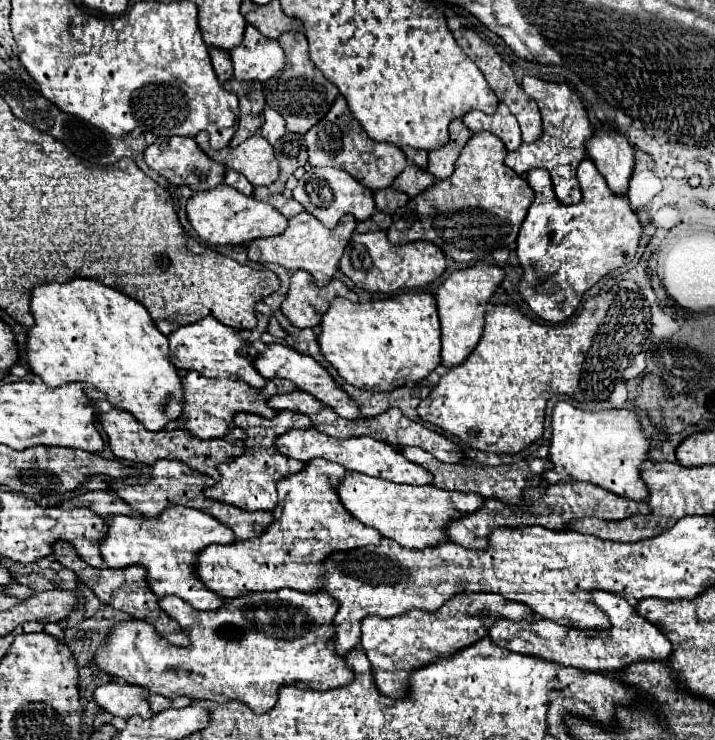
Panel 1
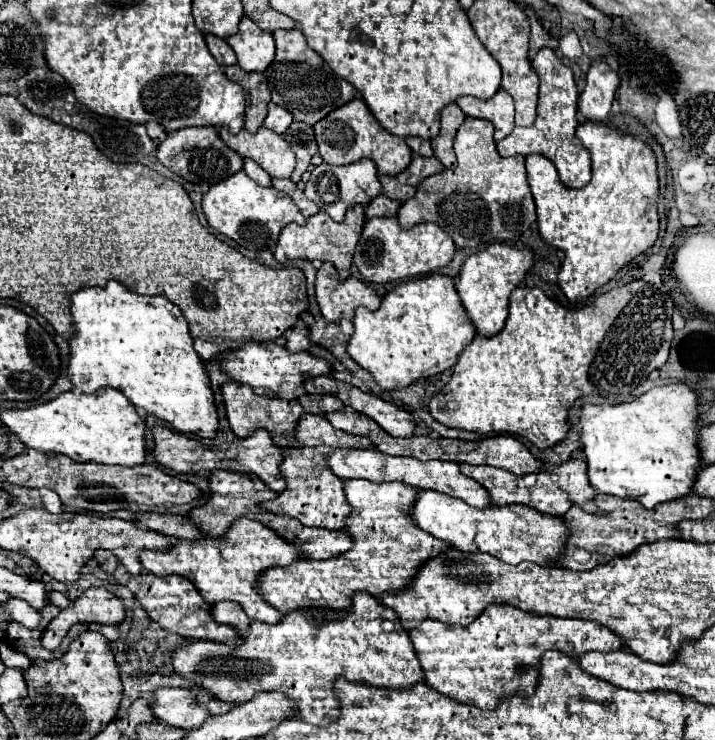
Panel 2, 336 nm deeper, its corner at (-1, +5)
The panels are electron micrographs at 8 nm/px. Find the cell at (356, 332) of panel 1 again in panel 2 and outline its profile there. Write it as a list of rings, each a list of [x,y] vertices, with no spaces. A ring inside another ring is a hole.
[[[428,274],[398,284],[384,296],[380,310],[370,312],[368,308],[358,308],[352,322],[354,334],[348,342],[348,354],[376,378],[382,390],[400,390],[420,378],[430,378],[452,368],[458,362],[460,352],[476,336],[476,328],[472,328],[474,324],[460,302],[454,280],[444,274]]]

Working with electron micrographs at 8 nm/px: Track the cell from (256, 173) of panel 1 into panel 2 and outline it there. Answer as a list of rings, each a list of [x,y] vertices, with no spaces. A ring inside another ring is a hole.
[[[222,126],[220,138],[242,158],[256,160],[272,178],[290,178],[296,166],[296,156],[288,142],[266,126],[256,134],[250,134],[246,128],[240,130],[240,134],[230,134],[230,130]]]

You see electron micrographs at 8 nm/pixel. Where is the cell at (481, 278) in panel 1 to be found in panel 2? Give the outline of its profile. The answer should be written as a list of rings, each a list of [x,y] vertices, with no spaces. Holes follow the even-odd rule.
[[[490,244],[486,250],[468,256],[456,280],[456,290],[480,336],[494,336],[504,328],[508,316],[510,292],[524,280],[532,264],[534,264],[534,254],[530,248],[518,250],[508,244]]]

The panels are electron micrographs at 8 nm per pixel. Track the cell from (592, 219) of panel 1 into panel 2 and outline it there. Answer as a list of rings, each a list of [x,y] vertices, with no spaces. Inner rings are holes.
[[[596,122],[580,124],[576,128],[576,136],[582,140],[582,144],[590,150],[591,154],[592,178],[590,184],[584,188],[566,188],[558,180],[558,172],[554,164],[550,164],[550,160],[546,160],[540,154],[526,156],[528,184],[536,200],[540,234],[548,244],[562,248],[566,254],[562,270],[558,274],[558,282],[570,302],[590,298],[596,292],[596,288],[604,286],[610,278],[614,278],[614,274],[622,266],[626,266],[632,258],[644,254],[650,246],[654,246],[660,230],[660,218],[656,206],[660,184],[656,174],[656,156],[652,148],[634,134],[624,134],[620,130]]]

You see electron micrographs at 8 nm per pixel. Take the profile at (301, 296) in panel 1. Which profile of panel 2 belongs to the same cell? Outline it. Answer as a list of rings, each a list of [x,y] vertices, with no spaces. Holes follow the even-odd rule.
[[[324,262],[318,270],[316,300],[326,322],[340,322],[342,318],[352,320],[358,306],[368,310],[380,308],[380,298],[368,284],[352,276],[342,282],[332,262]]]

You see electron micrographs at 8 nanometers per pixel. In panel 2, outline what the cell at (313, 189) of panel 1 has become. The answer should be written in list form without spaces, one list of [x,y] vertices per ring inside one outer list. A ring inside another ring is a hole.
[[[358,160],[348,166],[332,166],[332,164],[320,164],[312,170],[312,176],[306,184],[304,194],[320,206],[330,218],[336,222],[344,220],[346,208],[352,204],[368,204],[372,198],[380,194],[380,180],[378,180],[378,170],[372,160]]]

